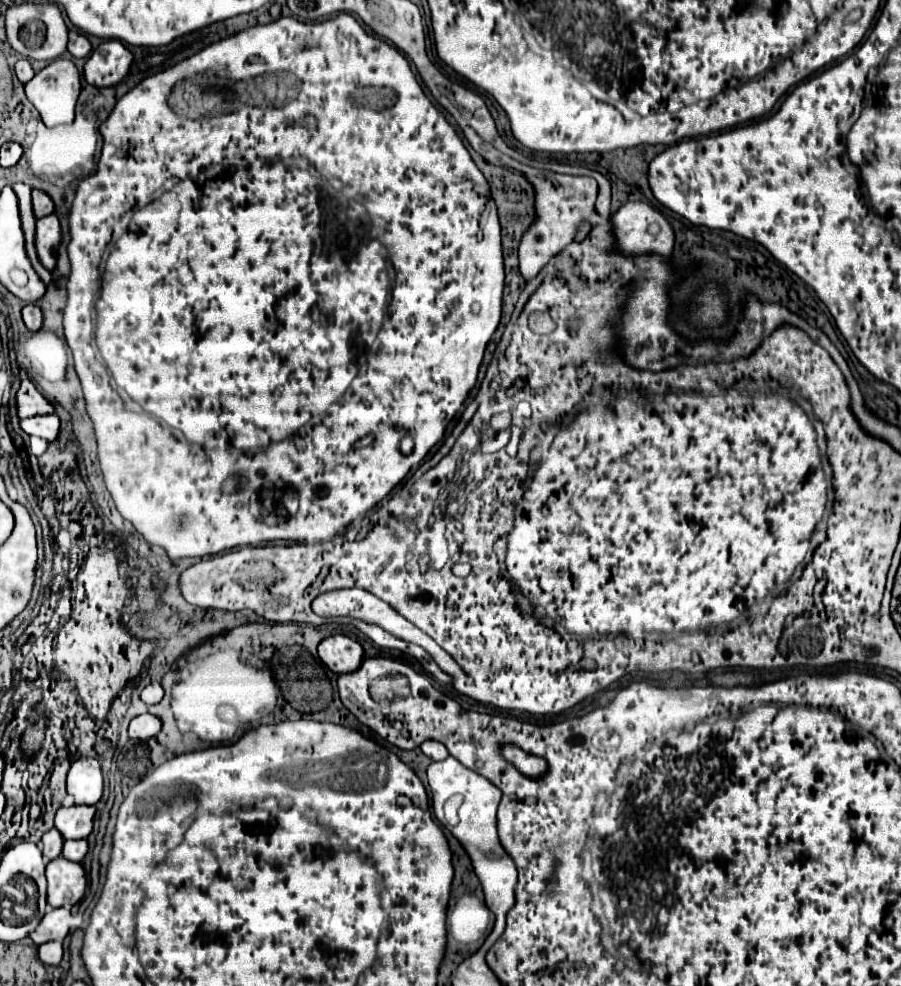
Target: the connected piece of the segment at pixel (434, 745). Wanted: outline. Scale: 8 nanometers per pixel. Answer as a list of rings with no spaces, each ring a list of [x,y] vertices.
[[[424,741],[424,743],[420,745],[420,749],[422,749],[422,753],[428,755],[432,761],[442,761],[442,759],[446,759],[446,757],[450,755],[448,749],[446,749],[440,741]]]

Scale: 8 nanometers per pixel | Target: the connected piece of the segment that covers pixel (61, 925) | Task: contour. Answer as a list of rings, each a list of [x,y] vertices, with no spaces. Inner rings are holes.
[[[60,907],[60,909],[46,909],[46,915],[42,917],[42,921],[38,923],[38,927],[28,935],[36,945],[48,943],[48,941],[64,941],[64,937],[68,935],[68,917],[70,911]]]

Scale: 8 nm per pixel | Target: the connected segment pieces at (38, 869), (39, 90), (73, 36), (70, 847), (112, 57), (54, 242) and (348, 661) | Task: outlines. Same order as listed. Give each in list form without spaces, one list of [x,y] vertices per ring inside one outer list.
[[[22,841],[12,845],[6,851],[6,865],[14,865],[10,873],[20,873],[30,877],[36,887],[38,887],[38,901],[42,907],[46,907],[46,879],[44,879],[44,859],[42,859],[42,851],[38,849],[38,845]]]
[[[68,59],[52,61],[42,71],[38,71],[24,85],[24,89],[26,89],[28,101],[38,109],[38,113],[42,115],[42,121],[48,127],[74,121],[74,107],[76,107],[76,99],[80,95],[80,75],[78,75],[78,69],[76,69],[76,65],[72,61],[68,61]]]
[[[70,31],[70,41],[68,41],[68,51],[70,51],[70,55],[74,55],[74,57],[88,57],[88,53],[90,53],[90,41],[82,35],[82,33],[76,33],[76,31]]]
[[[80,839],[80,841],[66,841],[64,849],[62,849],[62,857],[70,859],[70,861],[78,861],[82,863],[84,855],[88,853],[88,841]]]
[[[104,41],[94,53],[90,53],[84,65],[84,77],[96,87],[116,85],[130,73],[132,61],[132,53],[120,41]]]
[[[48,215],[36,221],[36,253],[40,263],[52,271],[56,265],[54,251],[60,245],[60,223],[56,215]]]
[[[332,635],[320,641],[318,657],[334,673],[350,673],[360,667],[364,651],[360,643],[346,635]]]

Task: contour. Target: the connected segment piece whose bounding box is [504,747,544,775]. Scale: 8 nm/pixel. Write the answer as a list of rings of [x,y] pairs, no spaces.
[[[506,747],[504,755],[512,763],[516,763],[520,767],[520,771],[524,771],[524,775],[540,775],[540,771],[544,771],[544,761],[542,759],[536,759],[532,755],[528,757],[522,751],[516,751],[516,747]]]

